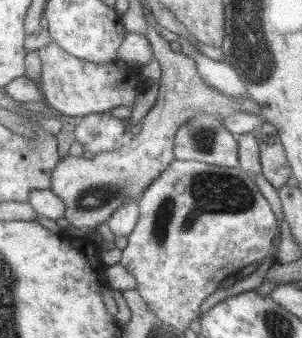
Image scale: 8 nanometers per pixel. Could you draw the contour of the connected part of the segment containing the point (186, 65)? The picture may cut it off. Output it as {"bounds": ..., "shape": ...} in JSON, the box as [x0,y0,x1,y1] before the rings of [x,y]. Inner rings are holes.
{"bounds":[51,24,262,233],"shape":[[[148,24],[145,36],[153,48],[153,55],[157,58],[161,65],[161,77],[158,97],[156,104],[151,108],[144,118],[144,125],[138,135],[129,135],[127,142],[122,148],[117,148],[112,152],[103,152],[96,156],[74,157],[68,155],[60,159],[60,162],[52,171],[51,189],[56,196],[65,204],[64,218],[69,221],[72,226],[77,228],[77,233],[81,233],[84,228],[97,228],[102,222],[108,221],[109,216],[124,204],[124,201],[130,199],[141,198],[142,193],[150,186],[150,183],[162,172],[166,171],[175,160],[173,153],[175,145],[175,134],[179,131],[182,124],[186,124],[189,120],[200,116],[202,113],[206,115],[214,115],[224,117],[234,115],[234,113],[252,113],[252,115],[262,116],[262,112],[258,108],[254,99],[249,95],[242,98],[234,98],[222,94],[212,88],[201,77],[198,72],[195,60],[189,57],[185,52],[176,53],[170,49],[170,42],[166,41],[154,27]]]}

